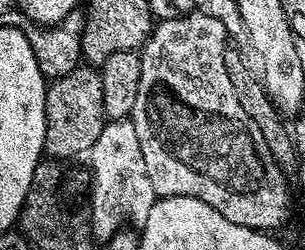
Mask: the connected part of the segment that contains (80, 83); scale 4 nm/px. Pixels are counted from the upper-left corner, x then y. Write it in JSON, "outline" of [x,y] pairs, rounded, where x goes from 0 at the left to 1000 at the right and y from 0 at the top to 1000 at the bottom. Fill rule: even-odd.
{"outline":[[[289,256],[252,264],[220,304],[170,316],[148,364],[148,596],[174,640],[216,640],[289,620],[325,560],[351,476],[338,432],[338,320]]]}

